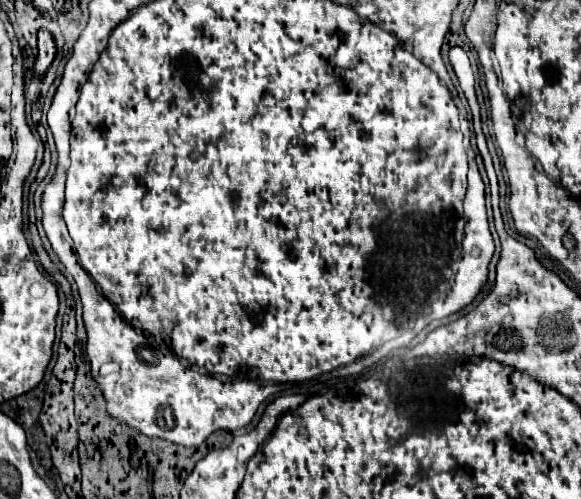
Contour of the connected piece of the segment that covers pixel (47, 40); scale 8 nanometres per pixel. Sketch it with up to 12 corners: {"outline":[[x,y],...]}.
{"outline":[[48,30],[38,32],[38,76],[56,56],[56,42]]}

